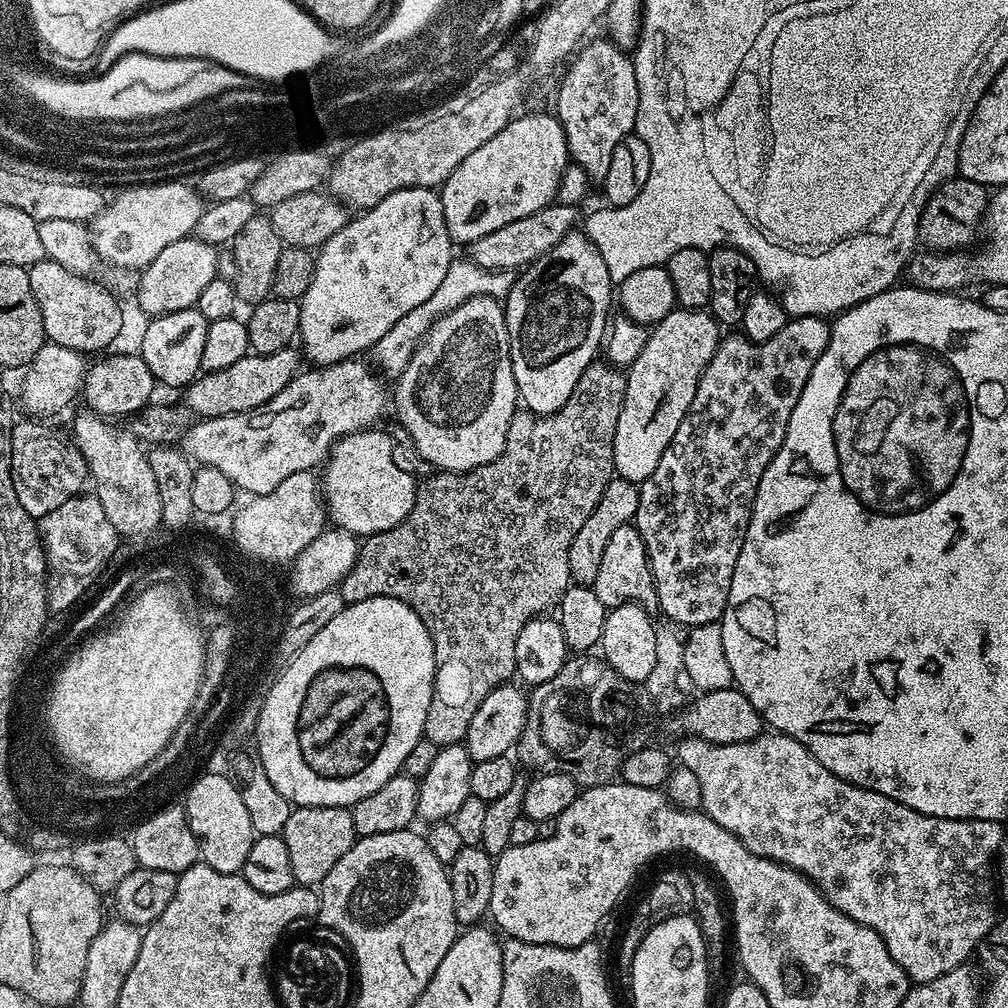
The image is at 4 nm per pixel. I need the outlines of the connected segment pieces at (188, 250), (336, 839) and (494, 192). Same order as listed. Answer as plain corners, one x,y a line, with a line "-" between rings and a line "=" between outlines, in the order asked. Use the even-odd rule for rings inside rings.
185,238
178,242
170,242
154,262
150,262
139,273
140,285
136,288
136,300
145,312
145,317
151,318
170,314
174,310
195,308
198,294
212,280
216,274
217,249
199,238
=
338,806
293,807
290,818
286,818
286,826
282,835
286,842
286,851
290,853
292,879
300,886
319,886
326,878
326,874
330,874
330,870
334,870
338,858
342,858
342,854
346,854
346,850
350,850
350,846
358,839
351,811
348,808
339,808
=
518,115
486,146
478,146
439,189
450,238
457,245
471,246
478,238
542,210
556,200
558,182
569,163
564,127
555,115

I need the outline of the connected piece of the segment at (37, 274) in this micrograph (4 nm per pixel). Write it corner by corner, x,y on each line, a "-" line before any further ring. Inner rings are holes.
47,258
31,265
28,273
34,302
38,302
38,310
42,310
44,335
51,343
91,354
115,342
120,332
120,304
102,285
95,284
95,279
72,273

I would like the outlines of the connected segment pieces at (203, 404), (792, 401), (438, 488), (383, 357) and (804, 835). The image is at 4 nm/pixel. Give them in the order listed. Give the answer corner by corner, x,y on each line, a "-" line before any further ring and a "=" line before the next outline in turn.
289,346
265,356
249,354
238,358
234,366
226,366
226,370
204,372
183,389
183,403
200,418
229,416
254,410
270,402
270,398
274,398
274,394
278,394
278,390
286,387
296,377
297,372
301,371
302,356
294,349
295,347
=
798,316
785,322
769,340
761,344
754,343
743,334
725,335
716,348
714,358
710,358
706,370
700,375
694,402
690,402
690,410
682,418
682,426
678,426
678,434
674,434
670,446
666,446
666,454
662,454
662,462
654,466
654,474
650,474
650,478
646,478
644,483
639,485
640,497
634,526
639,530
640,537
644,539
644,545
648,551
648,565
652,567
652,582
656,585
656,603
659,611
664,611
666,619
673,620
676,624
684,624
683,626
688,628
697,628
703,624
717,623
724,615
728,605
730,582
734,578
734,566
738,562
738,554
744,545
746,530
752,517
756,487
762,478
764,467
772,461
774,454
786,438
790,414
810,378
814,362
822,354
822,350
826,350
829,331
830,324
827,319
819,316
=
594,362
585,370
582,378
578,378
578,386
574,386
574,394
566,402
566,406
562,406
562,410
549,416
535,416
534,413
527,410
515,412
510,422
510,430
506,434
504,453
499,458
486,466
478,466
469,472
437,471
432,474
436,476
430,477
429,480
421,479
416,490
416,501
408,517
402,522
398,522
398,526
394,526
390,530
367,537
360,544
360,553
350,574
346,574
344,581
339,584
338,591
345,605
385,596
410,606
414,610
414,614
418,614
418,618
422,618
422,622
434,642
434,654
436,655
435,699
426,714
424,739
434,742
437,748
449,748
451,744
459,744
463,741
470,722
474,718
478,706
486,698
486,694
490,694
502,684
509,683
516,676
514,646
518,642
518,634
522,634
522,626
526,626
526,622
530,622
535,616
551,613
559,605
564,592
567,591
572,580
570,562
568,561
570,542
574,542
574,534
578,534
578,530
582,530
586,518
590,518
590,514
594,514
594,506
598,506
598,498
602,498
602,490
606,490
608,483
614,479
616,470
614,466
614,430
618,430
618,414
622,414
622,402
627,385
627,375
619,367
607,362
=
468,258
453,259
451,266
446,270
446,278
442,278
442,286
438,286
438,290
434,290
434,294
430,294
430,298
426,298
426,302
422,302
422,306
414,306
414,310
410,310
410,314
402,314
402,318
398,318
398,322
394,322
394,326
390,326
390,330
386,330
386,334
382,334
382,338
378,338
376,345
370,349
370,357
372,356
373,360
371,363
385,377
388,375
392,376
391,378
399,378
402,370
406,370
414,350
420,345
421,338
430,330
430,326
435,320
442,318
447,312
462,306
462,302
475,296
489,296
503,301
512,289
513,283
514,276
511,272
486,270
482,266
472,263
=
775,730
767,734
755,736
753,740
747,740
741,744
711,744
708,740
684,738
680,749
675,749
674,756
683,767
691,770
698,777
698,783
702,785
702,810
722,830
730,830
739,840
754,854
766,857
775,864
784,864
795,872
800,872
808,877
820,892
842,914
854,918
862,926
874,930
886,942
886,950
890,950
890,958
902,966
902,970
908,975
909,981
925,984
934,978
942,978
950,970
961,967
968,955
975,953
983,944
990,930
997,924
996,904
992,901
994,896
994,865
1000,855
1000,845
1005,843
1006,836
999,823
995,820
951,820
950,818
934,818
926,814
918,814
918,810
910,810
910,806
902,806
894,802
894,798
886,798
874,790
866,790
838,778
802,742
794,738
784,736

